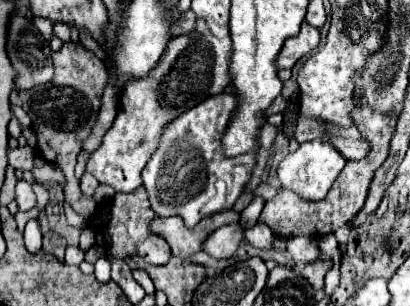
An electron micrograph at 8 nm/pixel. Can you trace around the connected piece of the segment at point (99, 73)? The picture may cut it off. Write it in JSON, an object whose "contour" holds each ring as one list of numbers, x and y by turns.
{"contour":[[72,41,64,43,58,53,52,53,52,59,56,69,54,79,48,85,34,87,30,91,20,91,20,101,32,117,32,129,38,139,36,147,40,155,50,163,56,163,66,173,66,201,72,203,76,213,90,219,96,213,96,201,94,197,88,197,80,191,80,181,74,175,74,167,76,155,82,151,82,143,90,135,92,125,96,123,100,111,100,97,110,75,106,71,106,65,92,51,84,49,82,45,74,45]]}

